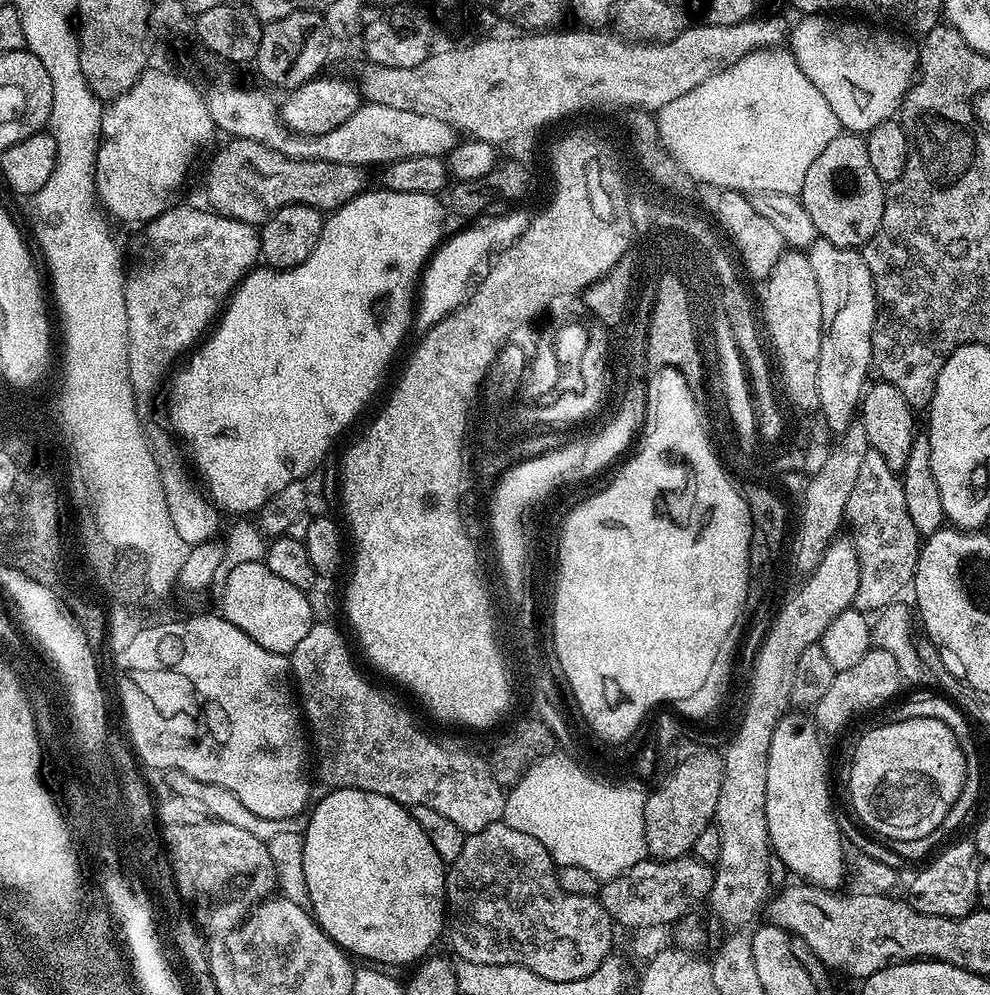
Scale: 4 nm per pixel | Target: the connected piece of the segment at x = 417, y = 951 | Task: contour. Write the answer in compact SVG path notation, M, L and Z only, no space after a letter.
M338 788L317 799L311 812L312 817L307 817L302 832L304 869L308 904L320 929L345 952L353 957L361 956L364 959L361 961L376 966L412 966L425 959L446 928L446 865L438 858L438 850L426 838L422 826L414 822L411 811L389 796L357 788Z

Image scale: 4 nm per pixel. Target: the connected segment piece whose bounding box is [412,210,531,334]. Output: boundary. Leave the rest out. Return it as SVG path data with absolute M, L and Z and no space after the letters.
M514 210L500 216L484 216L475 221L474 226L454 235L450 240L445 239L432 254L420 280L420 295L422 298L418 300L418 309L414 316L412 324L413 331L423 334L436 325L442 317L448 316L458 306L465 303L471 295L471 289L475 280L480 279L488 270L492 262L492 257L497 255L501 250L508 248L518 237L528 228L531 220L529 212L524 210Z

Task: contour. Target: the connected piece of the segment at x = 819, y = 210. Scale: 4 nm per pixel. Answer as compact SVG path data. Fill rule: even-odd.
M841 134L814 158L810 170L806 170L806 182L802 182L802 190L798 197L810 214L810 219L816 227L816 235L819 239L829 240L839 248L863 249L871 240L872 235L878 230L882 222L882 210L884 209L884 193L886 185L880 181L878 174L874 174L874 166L870 163L870 154L866 154L866 140L860 134Z

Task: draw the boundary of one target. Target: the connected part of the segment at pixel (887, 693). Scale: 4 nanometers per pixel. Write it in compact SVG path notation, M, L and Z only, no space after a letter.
M879 646L869 648L866 654L862 654L862 659L857 664L836 673L834 683L826 689L826 695L815 704L814 719L817 728L824 734L842 731L859 712L868 714L887 705L895 697L892 695L899 690L900 683L902 683L900 667L894 654Z

